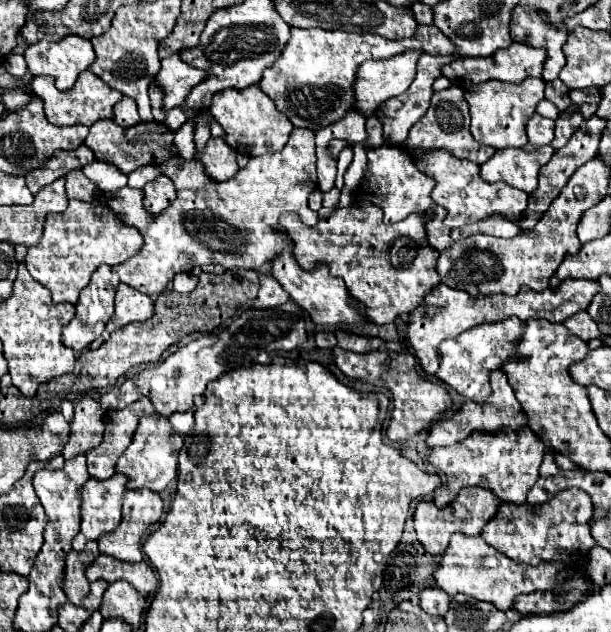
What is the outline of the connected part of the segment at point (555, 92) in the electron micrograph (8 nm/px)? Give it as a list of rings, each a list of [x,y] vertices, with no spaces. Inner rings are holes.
[[[552,80],[546,84],[546,98],[554,104],[558,104],[560,112],[564,112],[572,102],[568,98],[568,88],[560,80]]]

